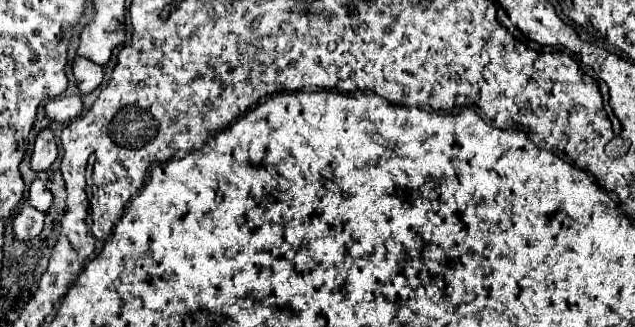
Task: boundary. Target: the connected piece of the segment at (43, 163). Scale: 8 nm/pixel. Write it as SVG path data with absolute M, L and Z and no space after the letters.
M44 129L38 133L36 143L34 143L34 151L32 151L32 169L34 171L46 171L58 157L58 147L54 141L54 133L50 129Z

